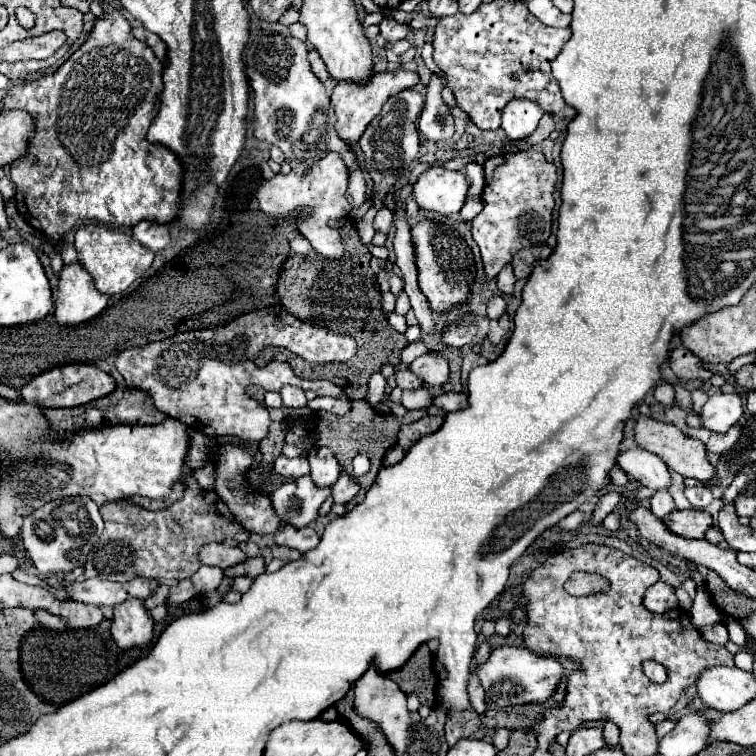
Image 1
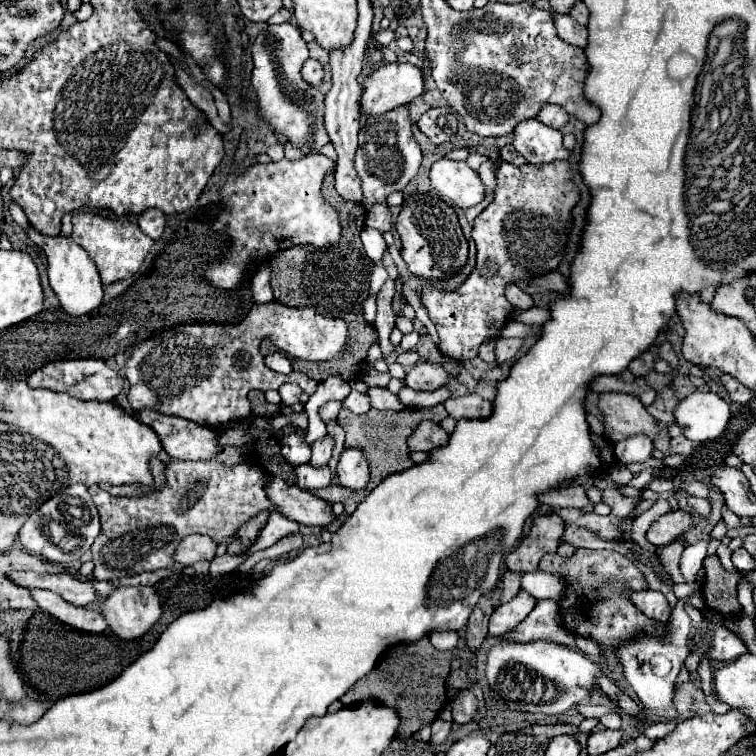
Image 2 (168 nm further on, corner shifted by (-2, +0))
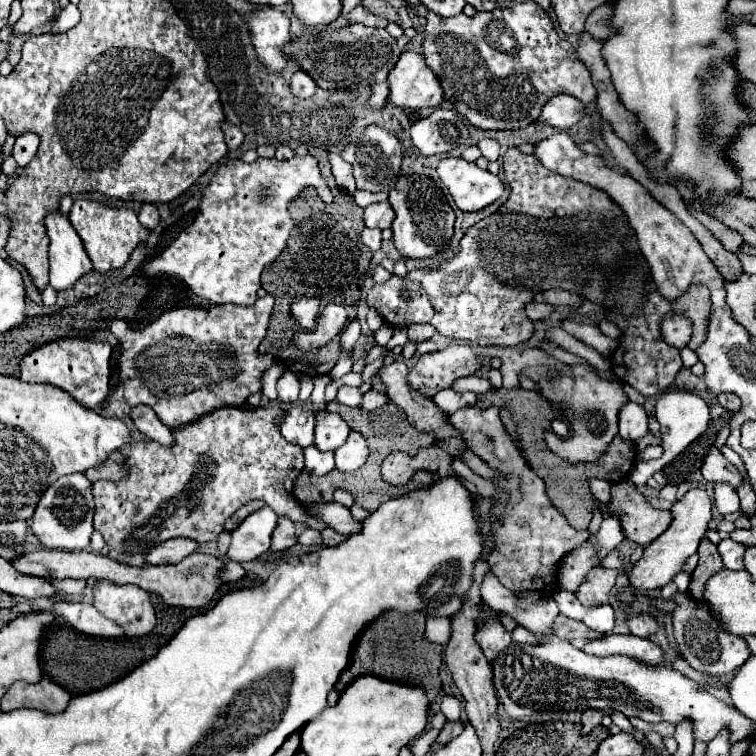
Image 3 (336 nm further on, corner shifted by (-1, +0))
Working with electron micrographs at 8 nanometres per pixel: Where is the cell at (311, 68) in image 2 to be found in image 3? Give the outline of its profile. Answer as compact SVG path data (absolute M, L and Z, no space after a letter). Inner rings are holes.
M301 69L297 73L293 73L289 85L291 85L293 95L297 95L297 97L311 97L315 93L315 87L317 87L313 77L309 77L309 73L301 71Z

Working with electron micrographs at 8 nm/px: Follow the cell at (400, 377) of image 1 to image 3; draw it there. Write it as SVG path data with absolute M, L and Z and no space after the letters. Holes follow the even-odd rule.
M455 343L443 351L421 355L411 367L407 381L411 389L433 397L437 391L451 387L455 379L473 375L479 365L479 357L471 351L469 345Z

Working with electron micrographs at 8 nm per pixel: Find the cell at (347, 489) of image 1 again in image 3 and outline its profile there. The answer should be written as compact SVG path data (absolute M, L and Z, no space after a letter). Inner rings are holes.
M351 431L347 441L335 451L337 469L343 473L353 473L365 463L367 455L369 455L369 451L367 451L367 443L365 443L363 435Z

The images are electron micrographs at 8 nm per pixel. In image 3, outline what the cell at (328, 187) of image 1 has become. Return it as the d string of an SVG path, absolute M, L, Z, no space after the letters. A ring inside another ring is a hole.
M313 155L291 157L285 161L259 157L255 163L229 159L215 171L211 183L203 191L199 217L163 251L161 257L143 265L143 274L171 275L187 283L195 295L217 305L253 305L257 301L257 289L261 287L261 273L281 255L287 237L291 237L293 231L308 235L313 229L330 227L335 222L333 215L325 213L299 227L287 215L287 203L309 185L317 187L317 193L325 203L333 201Z

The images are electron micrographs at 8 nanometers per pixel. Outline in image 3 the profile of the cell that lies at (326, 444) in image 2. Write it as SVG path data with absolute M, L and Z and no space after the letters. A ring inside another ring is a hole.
M321 413L315 415L315 447L319 451L335 451L341 447L349 435L347 423L337 413Z

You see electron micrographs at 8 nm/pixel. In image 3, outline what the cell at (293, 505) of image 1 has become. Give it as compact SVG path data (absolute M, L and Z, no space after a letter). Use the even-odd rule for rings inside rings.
M307 447L305 449L305 471L311 475L327 475L329 471L335 469L333 453L323 453L317 451L317 447Z

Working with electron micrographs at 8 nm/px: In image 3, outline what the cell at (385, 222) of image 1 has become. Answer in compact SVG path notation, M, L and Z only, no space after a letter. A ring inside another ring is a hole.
M373 203L365 207L365 225L367 227L387 229L391 227L393 219L395 219L395 213L389 203Z

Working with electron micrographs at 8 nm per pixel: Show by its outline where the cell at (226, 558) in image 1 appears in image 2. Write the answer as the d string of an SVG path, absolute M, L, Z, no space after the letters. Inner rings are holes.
M188 535L182 539L182 545L174 551L174 561L180 565L194 565L202 559L214 559L216 557L216 543L210 537L204 535Z

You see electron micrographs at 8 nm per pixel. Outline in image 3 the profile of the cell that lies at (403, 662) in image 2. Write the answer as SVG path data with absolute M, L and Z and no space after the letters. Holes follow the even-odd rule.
M397 611L381 615L381 619L375 619L369 625L369 629L365 629L365 633L361 635L361 641L357 641L357 647L353 651L353 663L349 665L349 671L341 675L335 689L343 693L357 677L375 675L385 681L423 687L429 701L437 699L441 693L439 667L443 663L443 647L429 643L423 633L425 633L425 615L409 617Z

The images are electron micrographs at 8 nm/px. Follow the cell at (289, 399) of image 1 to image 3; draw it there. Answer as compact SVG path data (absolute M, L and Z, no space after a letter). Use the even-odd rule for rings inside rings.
M285 371L277 383L277 393L279 393L279 401L289 405L289 403L297 403L297 395L299 395L299 381L297 381L297 373L293 371Z

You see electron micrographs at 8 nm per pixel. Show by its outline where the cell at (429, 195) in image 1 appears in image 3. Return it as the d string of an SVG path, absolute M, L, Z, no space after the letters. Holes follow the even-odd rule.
M461 157L441 159L437 173L461 211L479 211L503 195L503 181L497 175Z

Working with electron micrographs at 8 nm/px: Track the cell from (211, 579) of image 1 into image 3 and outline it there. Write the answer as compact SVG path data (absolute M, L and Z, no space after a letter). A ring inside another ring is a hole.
M263 507L251 513L233 533L227 559L235 563L247 563L263 555L271 545L271 535L277 527L279 517L271 507Z

